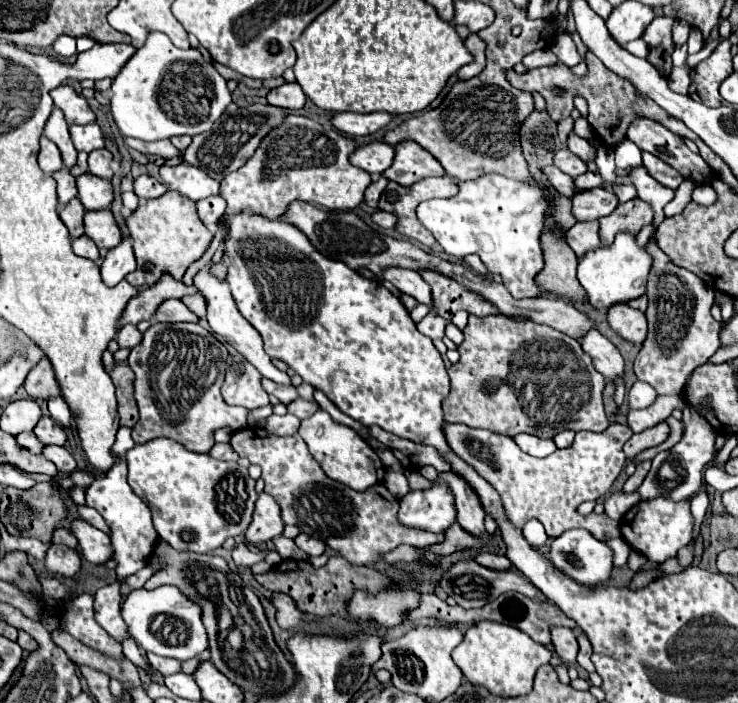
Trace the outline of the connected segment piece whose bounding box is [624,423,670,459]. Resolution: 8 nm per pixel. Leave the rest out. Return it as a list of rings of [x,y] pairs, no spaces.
[[[658,423],[658,425],[650,427],[650,429],[644,429],[644,431],[640,431],[640,433],[634,433],[634,435],[626,441],[626,445],[624,445],[626,457],[632,459],[632,457],[636,457],[640,451],[644,451],[644,449],[648,449],[648,447],[654,447],[654,445],[660,445],[660,443],[668,437],[668,433],[670,433],[670,429],[668,429],[666,423]]]

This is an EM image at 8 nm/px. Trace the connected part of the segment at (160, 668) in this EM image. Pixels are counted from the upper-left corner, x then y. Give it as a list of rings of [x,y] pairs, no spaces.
[[[148,653],[148,663],[160,673],[160,675],[172,675],[182,671],[182,663],[178,659],[170,659],[170,657],[160,657],[154,653]]]

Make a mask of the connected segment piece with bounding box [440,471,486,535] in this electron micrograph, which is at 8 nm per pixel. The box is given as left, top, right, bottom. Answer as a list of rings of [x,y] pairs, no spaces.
[[[446,471],[440,473],[440,479],[448,483],[454,501],[456,501],[456,519],[458,523],[470,531],[472,535],[482,535],[484,533],[484,507],[476,495],[476,491],[468,485],[466,479],[462,479],[458,473],[454,471]]]

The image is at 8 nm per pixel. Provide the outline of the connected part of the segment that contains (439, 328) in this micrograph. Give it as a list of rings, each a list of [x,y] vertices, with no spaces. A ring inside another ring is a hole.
[[[428,313],[420,323],[418,323],[418,329],[428,335],[430,339],[444,339],[444,327],[446,327],[446,321],[440,319],[440,315],[434,315],[434,313]]]

